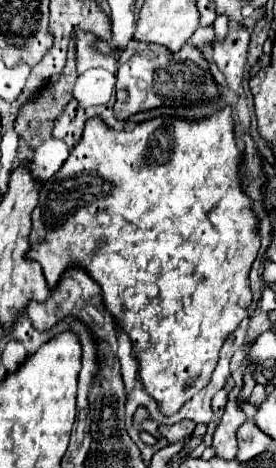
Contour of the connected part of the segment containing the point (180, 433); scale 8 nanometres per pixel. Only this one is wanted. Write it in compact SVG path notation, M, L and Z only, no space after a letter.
M185 421L185 423L177 423L173 427L161 427L161 437L165 437L169 443L175 443L175 441L185 441L191 437L195 425L191 421Z

